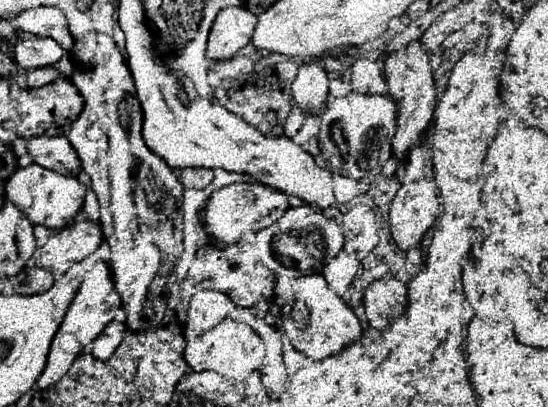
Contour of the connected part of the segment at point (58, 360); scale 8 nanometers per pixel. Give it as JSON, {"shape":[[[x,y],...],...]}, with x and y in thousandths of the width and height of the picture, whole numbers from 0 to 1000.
{"shape":[[[99,845],[91,860],[91,875],[88,875],[88,894],[69,929],[69,953],[88,953],[88,948],[99,948],[102,939],[109,939],[109,929],[124,914],[135,880],[139,880],[139,870],[128,870],[120,860],[113,860],[106,845]]]}

